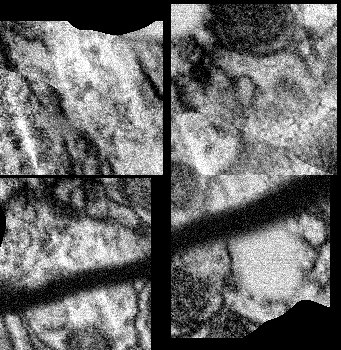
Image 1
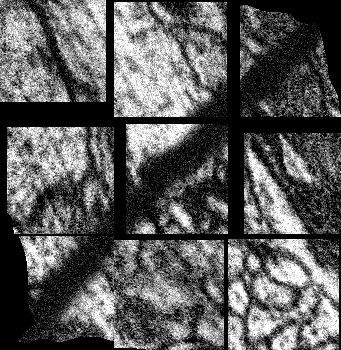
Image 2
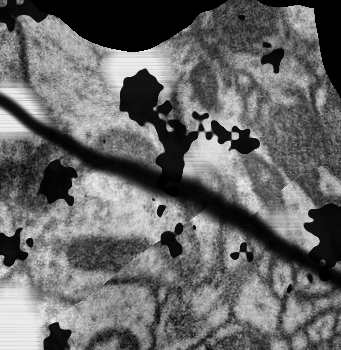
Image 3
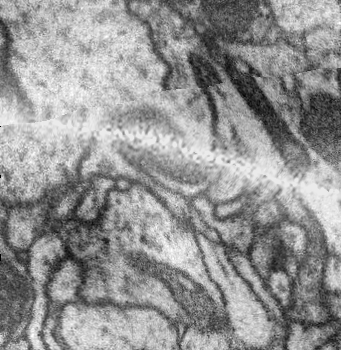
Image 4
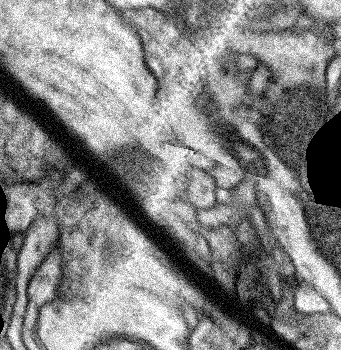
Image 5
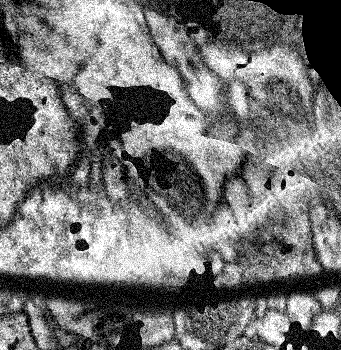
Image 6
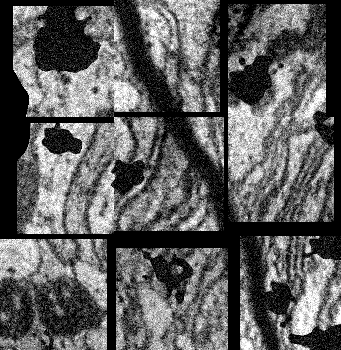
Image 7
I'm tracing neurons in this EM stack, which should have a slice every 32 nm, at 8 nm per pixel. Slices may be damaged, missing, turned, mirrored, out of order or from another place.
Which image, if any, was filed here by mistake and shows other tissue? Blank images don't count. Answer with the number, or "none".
7

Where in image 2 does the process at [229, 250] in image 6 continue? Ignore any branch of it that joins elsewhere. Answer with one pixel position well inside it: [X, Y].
[183, 217]

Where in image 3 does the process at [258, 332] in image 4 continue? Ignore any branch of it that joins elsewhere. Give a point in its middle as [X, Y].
[254, 303]

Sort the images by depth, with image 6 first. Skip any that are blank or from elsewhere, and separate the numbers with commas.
6, 1, 2, 3, 5, 4

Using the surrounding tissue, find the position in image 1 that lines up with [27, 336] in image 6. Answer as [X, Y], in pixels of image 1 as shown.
[5, 337]

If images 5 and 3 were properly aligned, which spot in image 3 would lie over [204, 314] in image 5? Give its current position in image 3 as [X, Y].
[173, 294]

